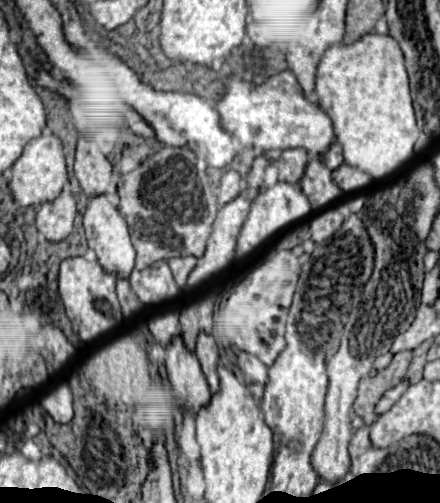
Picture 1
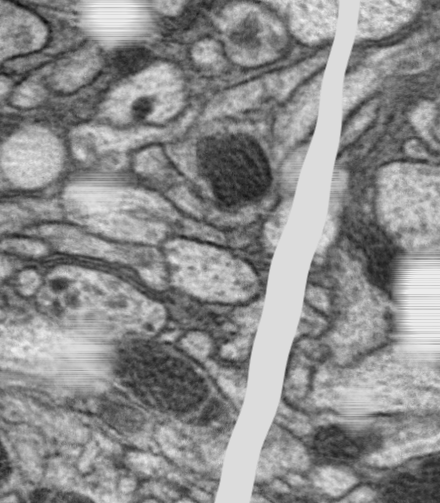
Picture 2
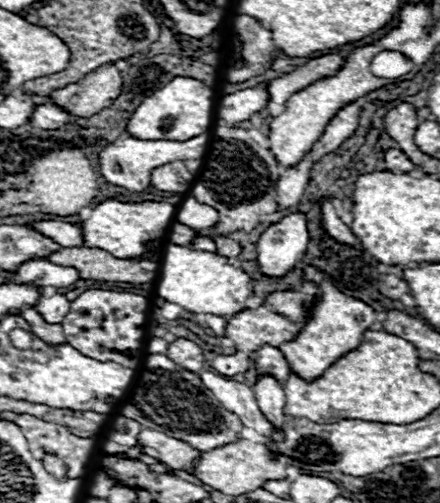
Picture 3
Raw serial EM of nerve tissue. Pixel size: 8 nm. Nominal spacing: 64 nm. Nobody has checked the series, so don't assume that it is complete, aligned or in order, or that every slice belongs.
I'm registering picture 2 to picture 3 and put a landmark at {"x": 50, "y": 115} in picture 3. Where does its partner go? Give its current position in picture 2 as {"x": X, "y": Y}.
{"x": 24, "y": 93}

